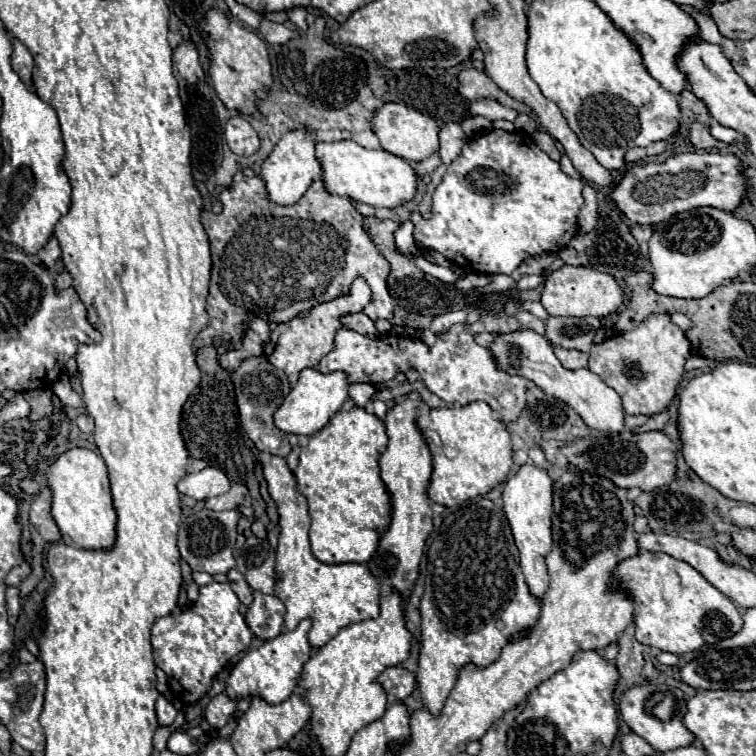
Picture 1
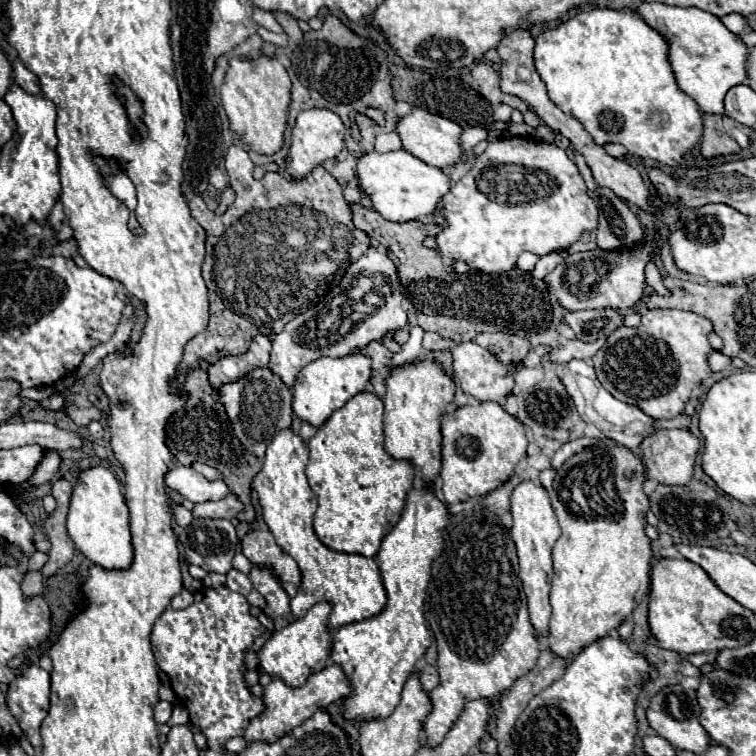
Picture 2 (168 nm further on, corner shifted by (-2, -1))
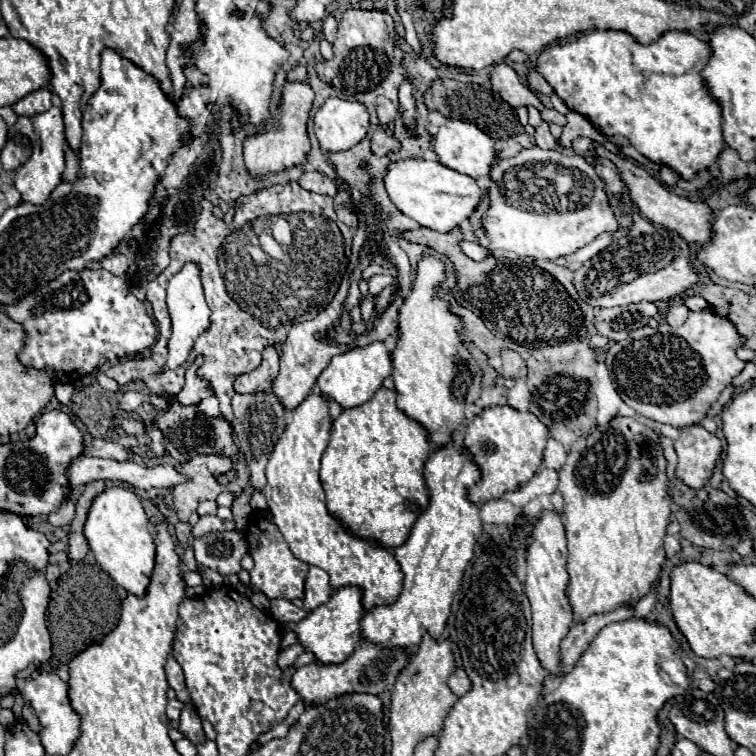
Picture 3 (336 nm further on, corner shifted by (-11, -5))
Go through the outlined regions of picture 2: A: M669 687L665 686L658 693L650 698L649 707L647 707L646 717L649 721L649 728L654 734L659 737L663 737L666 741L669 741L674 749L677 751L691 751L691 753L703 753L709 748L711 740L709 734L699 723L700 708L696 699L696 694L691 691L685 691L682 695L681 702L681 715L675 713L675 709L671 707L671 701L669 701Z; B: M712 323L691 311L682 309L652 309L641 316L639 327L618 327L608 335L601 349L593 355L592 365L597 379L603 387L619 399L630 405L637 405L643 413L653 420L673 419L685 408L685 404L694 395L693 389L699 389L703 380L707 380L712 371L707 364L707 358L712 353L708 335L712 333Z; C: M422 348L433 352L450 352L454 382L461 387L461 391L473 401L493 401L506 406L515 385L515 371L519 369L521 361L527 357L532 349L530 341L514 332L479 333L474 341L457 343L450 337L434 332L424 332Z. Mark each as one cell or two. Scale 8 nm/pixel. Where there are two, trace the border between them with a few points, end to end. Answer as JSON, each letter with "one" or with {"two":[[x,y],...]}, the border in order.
{"A":"one","B":"one","C":{"two":[[473,341],[488,348],[503,362],[521,360]]}}

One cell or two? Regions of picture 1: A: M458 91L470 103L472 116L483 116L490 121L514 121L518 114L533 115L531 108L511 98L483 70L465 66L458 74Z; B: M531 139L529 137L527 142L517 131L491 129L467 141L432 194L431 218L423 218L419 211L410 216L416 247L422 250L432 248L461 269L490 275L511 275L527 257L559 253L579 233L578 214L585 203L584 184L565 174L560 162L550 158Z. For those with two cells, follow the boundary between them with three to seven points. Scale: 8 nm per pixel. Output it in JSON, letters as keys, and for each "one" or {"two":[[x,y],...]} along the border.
{"A":{"two":[[470,103],[482,98],[492,98],[505,106],[512,107],[518,113]]},"B":"one"}

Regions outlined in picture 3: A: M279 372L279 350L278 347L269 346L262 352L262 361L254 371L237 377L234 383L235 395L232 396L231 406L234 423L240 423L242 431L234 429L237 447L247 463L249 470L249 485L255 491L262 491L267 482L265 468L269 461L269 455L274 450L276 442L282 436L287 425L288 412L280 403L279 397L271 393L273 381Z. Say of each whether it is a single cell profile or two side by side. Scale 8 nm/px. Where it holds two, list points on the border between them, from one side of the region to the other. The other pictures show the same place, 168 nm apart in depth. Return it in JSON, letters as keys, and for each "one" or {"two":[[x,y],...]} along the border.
{"A":{"two":[[270,391],[252,393],[235,393]]}}

